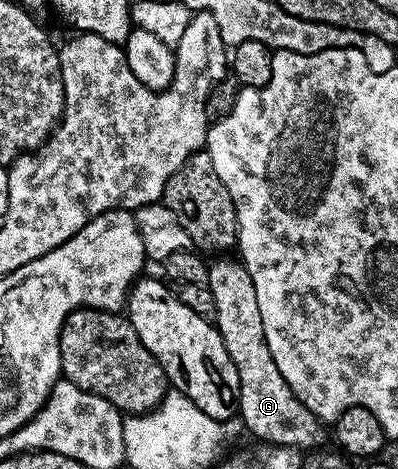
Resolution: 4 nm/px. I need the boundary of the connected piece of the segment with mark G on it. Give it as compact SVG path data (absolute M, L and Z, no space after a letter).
M220 255L213 260L216 262L208 269L206 284L214 295L216 330L222 335L222 343L226 343L226 351L238 371L239 420L242 425L244 420L245 427L254 436L269 441L269 446L301 451L319 450L323 446L320 444L324 441L325 426L296 398L294 391L290 391L286 379L282 379L282 371L278 371L262 331L262 311L258 311L258 294L254 291L254 283L246 267L239 260L231 261L230 258Z

